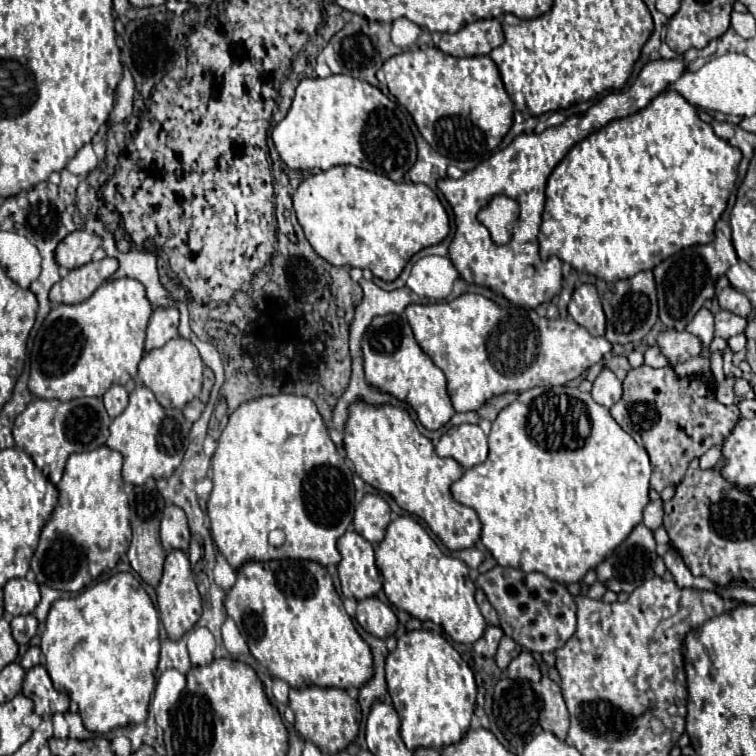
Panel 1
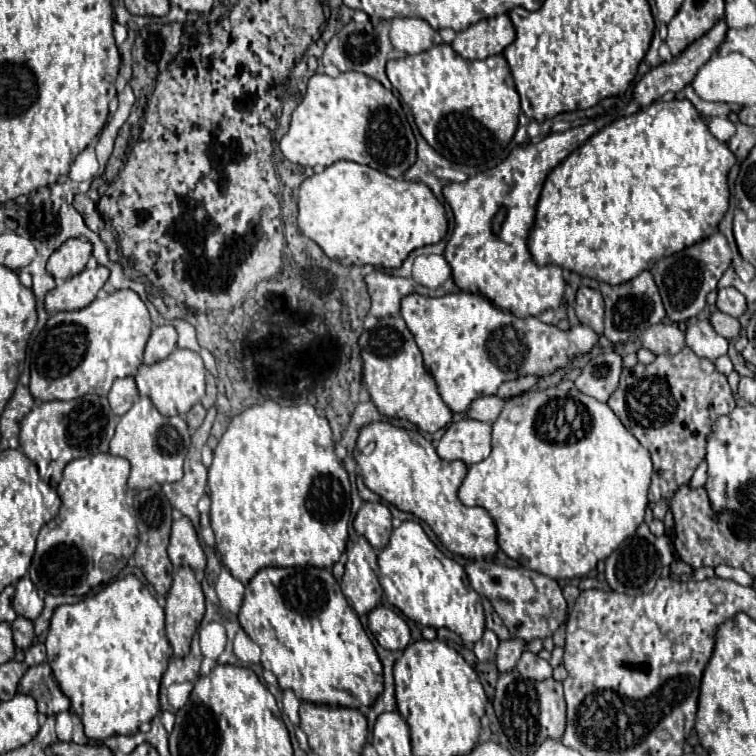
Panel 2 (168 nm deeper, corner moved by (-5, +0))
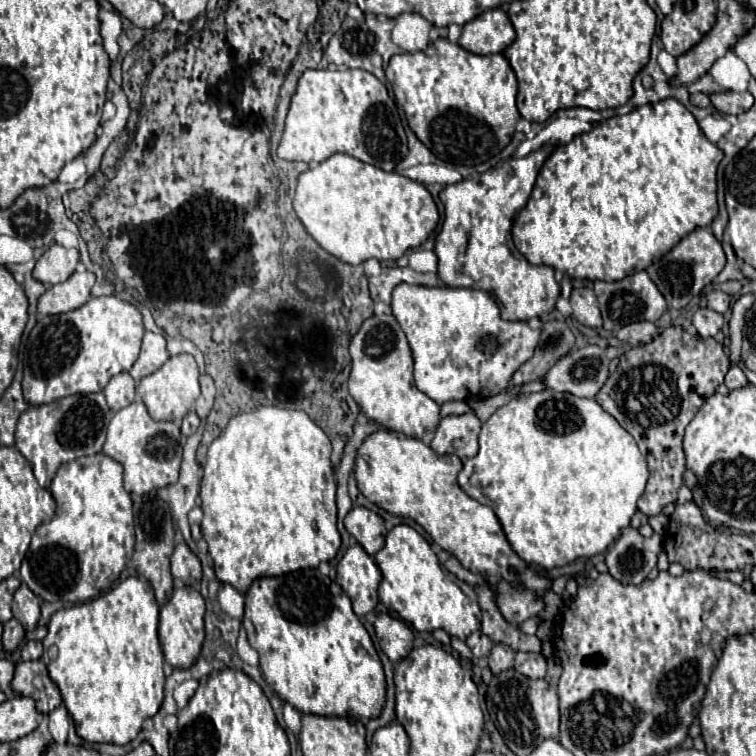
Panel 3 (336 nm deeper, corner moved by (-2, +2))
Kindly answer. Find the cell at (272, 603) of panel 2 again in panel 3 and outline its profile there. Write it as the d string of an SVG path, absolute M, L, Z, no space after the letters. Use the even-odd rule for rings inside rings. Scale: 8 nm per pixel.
M299 570L281 578L259 578L245 594L243 628L259 652L259 668L275 694L303 714L341 718L379 718L385 706L385 674L373 640L351 608L349 596L319 570Z

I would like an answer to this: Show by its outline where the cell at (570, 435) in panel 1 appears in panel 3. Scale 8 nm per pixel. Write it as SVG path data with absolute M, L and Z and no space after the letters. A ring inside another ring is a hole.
M543 390L543 392L533 392L533 394L517 396L511 402L507 402L505 406L497 408L489 416L489 420L481 426L479 452L477 452L477 456L473 456L473 458L463 462L463 470L459 472L457 482L473 498L481 498L481 500L489 498L489 500L493 500L493 502L483 502L483 504L487 504L489 508L495 510L497 518L499 518L499 522L501 522L501 526L503 526L503 530L507 534L507 540L511 542L513 550L525 562L537 564L541 568L553 568L553 566L571 564L573 560L577 560L581 556L591 558L595 554L605 552L615 542L615 538L621 534L621 530L629 526L629 520L631 520L631 516L637 510L637 500L641 498L641 494L645 490L647 478L649 478L647 462L645 462L643 454L639 452L635 440L631 440L631 434L627 430L623 430L619 426L619 422L609 412L603 412L603 408L597 404L595 398L579 398L579 396L573 396L573 394L557 394L553 390Z

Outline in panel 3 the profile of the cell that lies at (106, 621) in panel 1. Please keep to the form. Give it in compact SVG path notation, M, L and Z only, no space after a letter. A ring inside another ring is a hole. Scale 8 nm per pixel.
M127 578L107 594L51 616L41 660L63 696L79 738L125 746L135 740L143 720L157 714L165 684L157 620L159 604L145 578Z

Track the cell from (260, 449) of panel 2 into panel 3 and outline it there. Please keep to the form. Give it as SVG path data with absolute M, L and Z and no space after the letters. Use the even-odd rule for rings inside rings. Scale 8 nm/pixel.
M261 406L253 412L247 414L237 414L235 418L229 420L227 428L211 442L207 450L207 462L203 466L203 480L201 480L201 510L203 510L203 522L201 522L201 532L203 538L209 546L209 554L215 562L215 574L223 584L235 586L241 594L247 592L247 588L257 580L257 578L267 578L267 576L281 576L287 572L303 570L303 568L317 568L321 562L333 560L337 556L337 550L341 546L341 536L337 532L337 506L335 506L335 476L333 476L333 466L331 466L331 442L327 434L301 410L287 410L287 408L277 408L277 406Z

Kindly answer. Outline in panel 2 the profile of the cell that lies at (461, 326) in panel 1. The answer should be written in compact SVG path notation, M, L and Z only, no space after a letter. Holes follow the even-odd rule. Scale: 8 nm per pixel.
M464 291L442 298L410 294L402 300L402 318L406 320L408 330L414 334L414 340L424 356L424 366L434 376L442 400L452 412L466 412L474 400L482 396L494 396L498 386L506 380L516 380L526 374L544 378L560 368L568 368L576 358L592 352L600 338L594 330L582 324L572 326L570 330L560 330L558 326L544 324L534 316L518 318L512 312L496 308L488 298Z

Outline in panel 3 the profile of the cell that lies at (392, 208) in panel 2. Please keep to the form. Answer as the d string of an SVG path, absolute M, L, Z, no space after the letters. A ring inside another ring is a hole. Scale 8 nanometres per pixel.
M333 154L327 160L319 162L313 170L309 168L307 172L299 174L293 208L301 218L305 230L321 244L321 248L347 264L361 264L369 258L397 260L409 248L423 244L439 222L437 206L429 190L421 182L415 182L397 172L385 172L349 154Z

